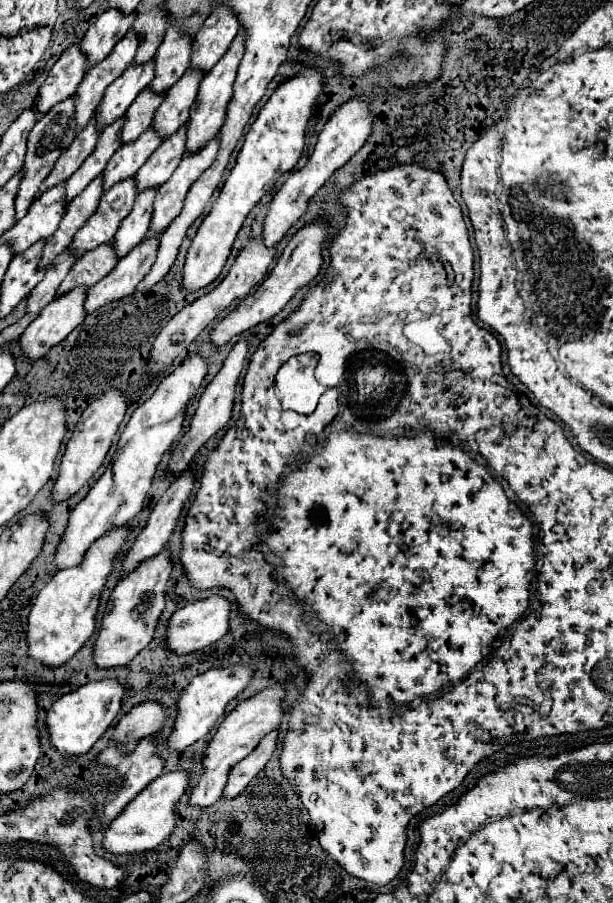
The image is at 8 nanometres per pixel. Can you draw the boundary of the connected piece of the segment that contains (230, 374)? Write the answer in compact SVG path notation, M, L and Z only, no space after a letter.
M248 335L248 337L240 339L240 341L234 345L234 349L230 351L230 355L228 355L226 361L224 361L224 367L220 369L220 373L210 381L210 385L208 385L206 391L202 393L200 403L198 403L198 409L196 409L192 421L190 421L190 429L184 433L184 437L176 443L176 447L174 447L174 451L172 451L170 469L172 469L174 473L184 471L186 465L188 465L188 463L194 459L194 455L198 453L198 449L200 449L214 433L218 433L218 431L230 421L230 417L232 417L232 407L234 407L234 397L236 397L236 383L238 383L240 373L242 373L242 369L244 369L244 365L246 365L246 359L248 359L248 345L250 345L250 339L252 339L252 337L254 337L254 335Z

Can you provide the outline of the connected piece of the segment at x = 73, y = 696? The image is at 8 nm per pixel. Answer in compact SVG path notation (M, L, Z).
M102 679L102 681L90 681L86 685L80 685L74 691L56 699L46 717L52 745L64 755L84 755L116 719L122 707L124 693L126 687L118 679Z

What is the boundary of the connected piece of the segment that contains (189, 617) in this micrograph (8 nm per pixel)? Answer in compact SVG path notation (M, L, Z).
M212 595L208 599L200 599L178 609L168 623L168 635L166 635L168 649L176 653L190 653L216 643L230 631L230 611L232 611L232 603L222 595Z

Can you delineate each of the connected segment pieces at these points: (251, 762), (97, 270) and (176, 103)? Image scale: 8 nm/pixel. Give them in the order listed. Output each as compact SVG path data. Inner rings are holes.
M278 729L268 733L260 745L246 757L242 759L238 765L232 767L230 771L230 779L228 785L224 789L224 797L236 797L238 793L242 793L246 789L246 785L264 769L264 765L268 763L268 759L272 757L272 753L276 751L276 743L278 743Z
M108 241L106 245L98 245L92 251L86 251L84 257L80 257L76 261L76 265L70 269L70 273L66 275L66 279L60 285L60 293L68 293L74 287L92 287L98 281L102 281L110 269L114 269L114 265L118 263L116 251L112 247L112 241Z
M188 69L184 77L180 77L180 81L172 85L172 89L168 89L166 99L156 109L156 115L152 121L152 127L158 129L162 139L176 133L176 129L188 121L190 109L196 101L202 79L204 79L204 73L200 73L200 69Z

